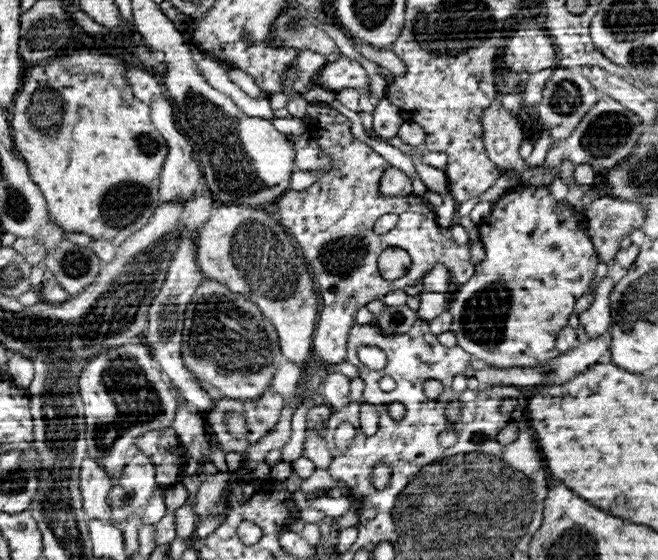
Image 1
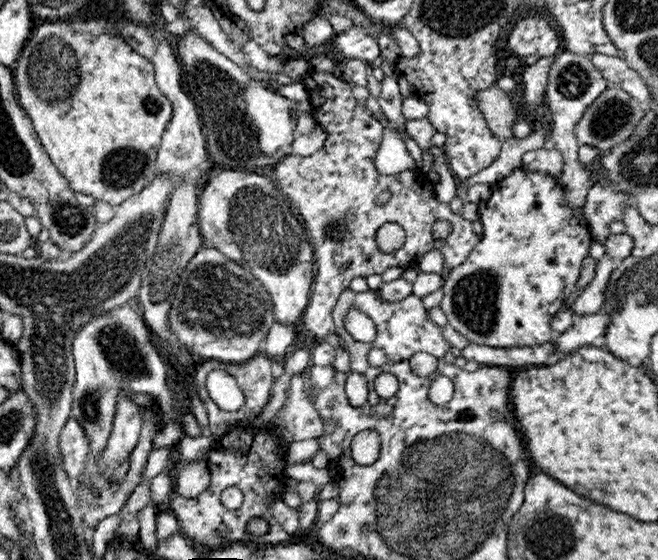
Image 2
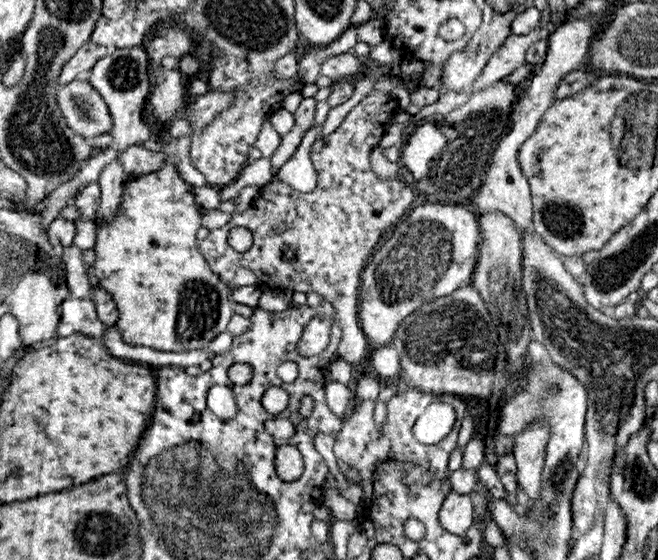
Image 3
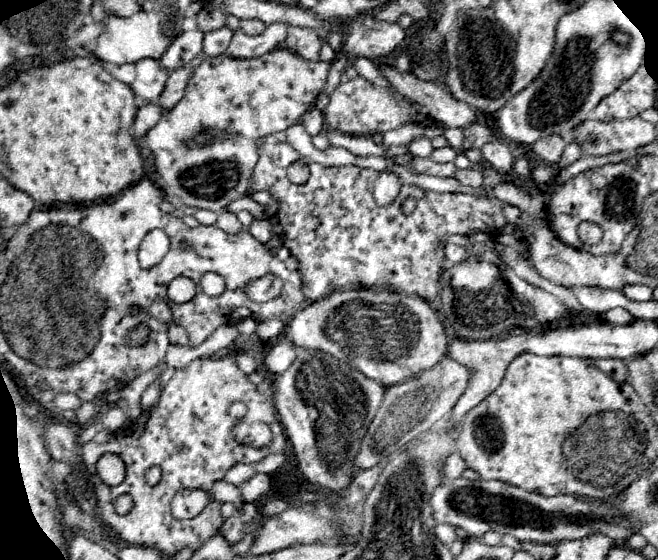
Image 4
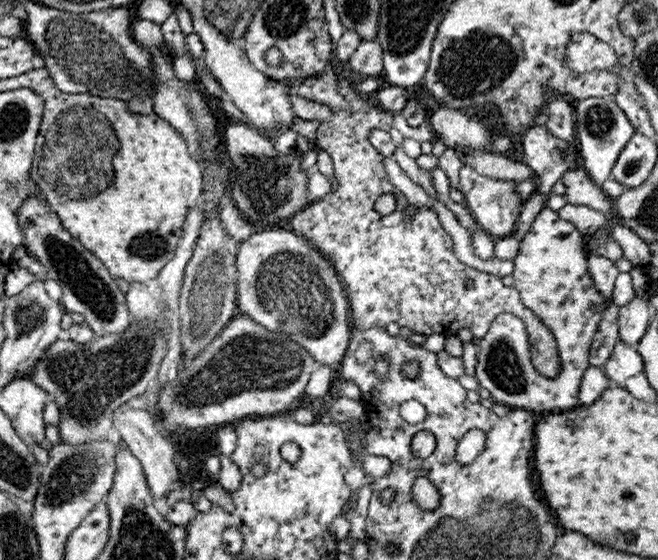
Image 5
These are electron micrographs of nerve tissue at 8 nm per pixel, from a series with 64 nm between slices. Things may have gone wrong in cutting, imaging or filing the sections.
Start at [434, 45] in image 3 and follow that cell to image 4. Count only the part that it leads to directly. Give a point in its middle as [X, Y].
[615, 206]

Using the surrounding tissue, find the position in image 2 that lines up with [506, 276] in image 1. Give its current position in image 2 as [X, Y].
[503, 256]

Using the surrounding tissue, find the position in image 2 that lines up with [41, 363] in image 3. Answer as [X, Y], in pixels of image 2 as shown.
[621, 377]

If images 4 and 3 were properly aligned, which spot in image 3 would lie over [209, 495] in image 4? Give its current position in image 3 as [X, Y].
[462, 491]

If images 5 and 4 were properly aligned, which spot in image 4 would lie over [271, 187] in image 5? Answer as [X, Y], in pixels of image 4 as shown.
[478, 299]

